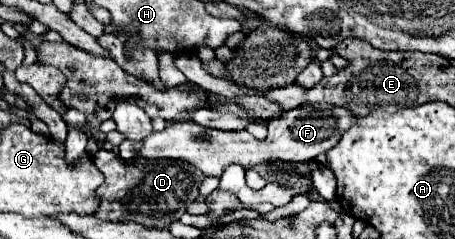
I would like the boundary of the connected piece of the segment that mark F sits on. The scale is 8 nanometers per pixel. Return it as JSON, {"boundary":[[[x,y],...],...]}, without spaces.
{"boundary":[[[314,103],[314,105],[302,105],[298,109],[286,111],[284,117],[272,119],[268,123],[268,139],[258,141],[248,131],[218,131],[218,129],[206,129],[198,123],[168,123],[164,131],[152,133],[144,139],[144,145],[138,155],[144,155],[146,159],[182,159],[190,165],[198,167],[204,175],[220,177],[222,171],[238,163],[244,169],[260,163],[268,163],[274,159],[282,159],[286,163],[308,163],[316,159],[318,155],[332,149],[342,135],[354,127],[356,115],[352,115],[348,109],[338,109],[330,103]]]}

